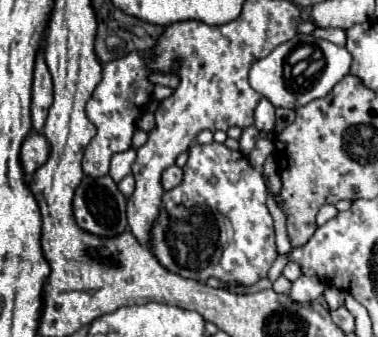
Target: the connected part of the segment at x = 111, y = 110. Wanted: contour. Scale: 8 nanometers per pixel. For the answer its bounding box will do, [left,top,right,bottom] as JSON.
[83,52,153,178]

